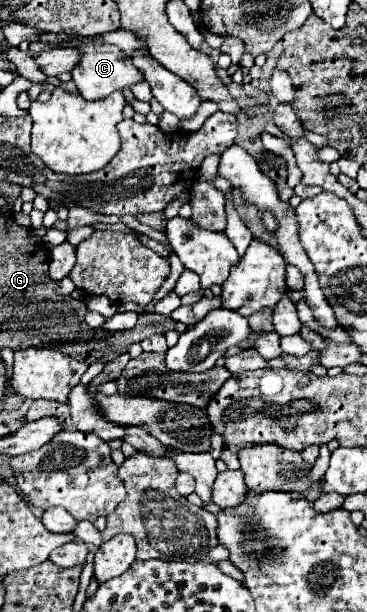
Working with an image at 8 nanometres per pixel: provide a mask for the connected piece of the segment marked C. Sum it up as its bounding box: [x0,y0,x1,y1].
[71,37,143,101]

